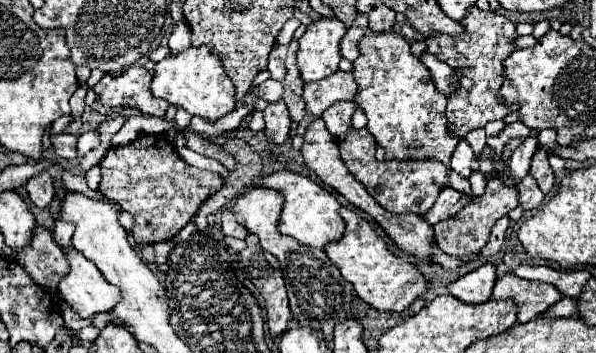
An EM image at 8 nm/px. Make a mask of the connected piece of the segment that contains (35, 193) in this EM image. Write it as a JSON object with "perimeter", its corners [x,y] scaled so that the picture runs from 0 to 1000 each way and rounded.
{"perimeter":[[[74,482],[67,493],[60,493],[57,504],[47,510],[44,521],[47,533],[47,555],[50,567],[64,584],[64,589],[77,589],[87,561],[91,561],[91,521],[87,521],[87,499]]]}

